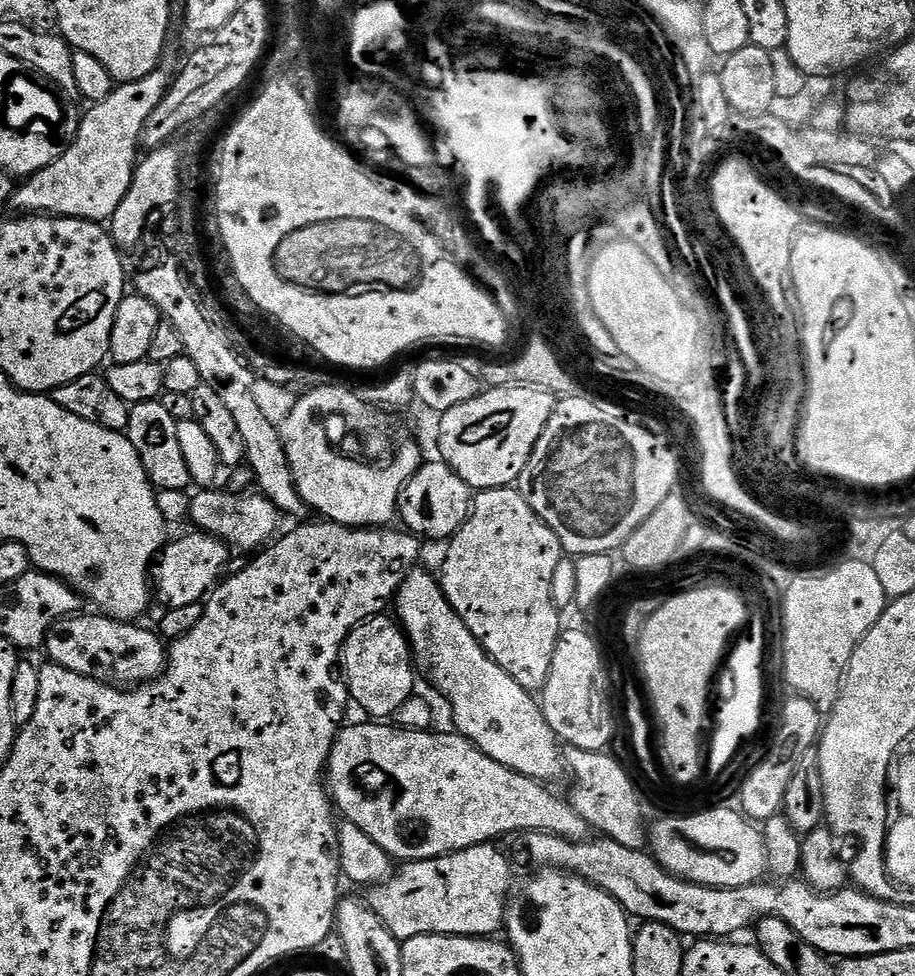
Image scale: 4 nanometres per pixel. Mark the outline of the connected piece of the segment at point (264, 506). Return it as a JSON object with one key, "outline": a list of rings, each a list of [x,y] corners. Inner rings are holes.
{"outline":[[[216,490],[197,491],[200,493],[191,497],[188,506],[191,523],[196,523],[193,525],[199,531],[217,536],[233,549],[241,548],[244,552],[253,551],[252,553],[263,549],[277,535],[276,527],[279,526],[280,520],[282,521],[282,513],[265,496],[259,494],[251,496],[248,492],[212,491]]]}

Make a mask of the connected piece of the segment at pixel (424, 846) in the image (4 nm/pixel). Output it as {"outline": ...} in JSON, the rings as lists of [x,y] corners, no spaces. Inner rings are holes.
{"outline":[[[388,722],[364,723],[368,724],[349,723],[347,726],[341,728],[338,735],[336,735],[336,741],[334,742],[332,753],[328,759],[326,783],[339,815],[343,817],[344,820],[354,822],[354,826],[358,826],[358,830],[370,834],[370,838],[374,838],[374,842],[378,842],[378,846],[382,846],[382,850],[386,850],[393,861],[407,862],[448,856],[451,852],[466,850],[470,846],[499,841],[501,838],[509,836],[512,832],[549,832],[555,836],[564,836],[567,840],[589,839],[590,829],[586,818],[582,818],[582,814],[578,814],[578,810],[574,810],[563,795],[555,796],[555,794],[548,789],[551,787],[549,787],[547,783],[532,780],[529,776],[518,774],[514,770],[502,766],[502,762],[494,762],[494,758],[482,754],[482,750],[478,750],[478,746],[474,746],[466,737],[457,734],[455,731],[412,731],[408,728],[393,726]],[[412,823],[420,824],[420,836],[411,836],[411,834],[408,833],[407,824]]]}

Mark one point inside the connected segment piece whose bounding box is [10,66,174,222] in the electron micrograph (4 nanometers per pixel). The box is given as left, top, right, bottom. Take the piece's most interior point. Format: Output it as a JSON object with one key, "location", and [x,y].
{"location":[88,181]}

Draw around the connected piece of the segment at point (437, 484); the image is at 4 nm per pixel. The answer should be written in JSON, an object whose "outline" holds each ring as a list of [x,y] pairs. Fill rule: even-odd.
{"outline":[[[421,463],[420,468],[410,477],[400,491],[398,520],[407,531],[432,540],[447,541],[466,522],[472,508],[473,489],[450,465]],[[404,523],[404,524],[403,524]]]}

